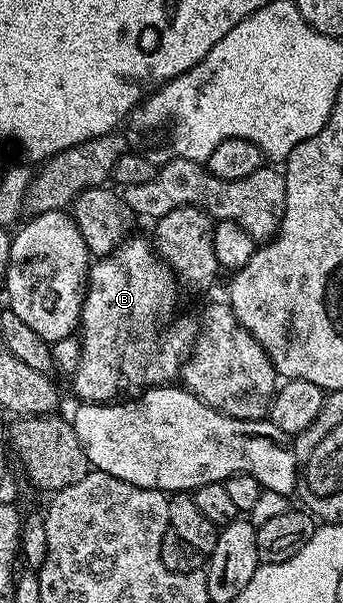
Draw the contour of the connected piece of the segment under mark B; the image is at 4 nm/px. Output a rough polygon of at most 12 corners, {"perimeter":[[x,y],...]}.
{"perimeter":[[151,242],[89,266],[72,391],[168,385],[197,320]]}

